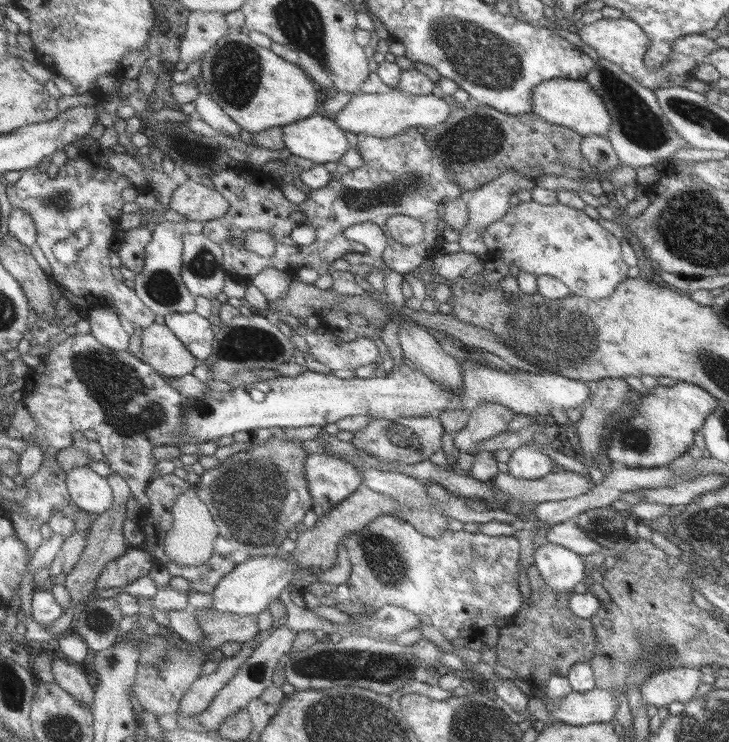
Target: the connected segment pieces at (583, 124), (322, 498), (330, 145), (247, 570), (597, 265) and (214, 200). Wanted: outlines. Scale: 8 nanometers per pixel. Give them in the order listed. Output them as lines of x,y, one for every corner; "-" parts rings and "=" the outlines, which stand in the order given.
555,79
541,82
533,90
532,113
559,127
584,136
606,137
611,127
611,114
601,96
586,81
=
308,454
306,481
314,504
325,511
350,497
358,486
364,485
358,465
348,463
334,455
=
318,114
283,127
283,139
292,155
311,160
315,165
342,162
340,158
351,147
333,117
=
260,556
249,559
221,580
213,594
213,605
208,609
242,616
258,615
268,610
270,602
279,598
279,594
288,586
296,572
298,568
295,568
288,559
282,559
282,556
=
521,202
481,232
489,253
499,253
506,264
515,264
522,272
553,276
569,288
572,295
590,301
606,298
624,279
629,266
621,257
621,242
583,210
560,203
544,206
=
194,179
187,180
173,193
170,208
188,220
207,223
230,212
230,200
218,189
208,188

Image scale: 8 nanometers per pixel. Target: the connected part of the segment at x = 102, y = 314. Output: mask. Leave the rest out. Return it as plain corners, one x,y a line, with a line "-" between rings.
97,305
90,309
91,330
102,344
125,351
131,345
131,335
124,330
121,316
110,307

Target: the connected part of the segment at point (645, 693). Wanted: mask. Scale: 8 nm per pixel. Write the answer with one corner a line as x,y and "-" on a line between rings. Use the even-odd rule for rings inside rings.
665,668
653,672
639,687
646,707
668,707
672,702
687,703
702,683
701,671
692,668

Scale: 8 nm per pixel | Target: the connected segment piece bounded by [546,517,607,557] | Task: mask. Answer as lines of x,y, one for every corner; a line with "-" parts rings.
576,517
560,522
556,526
551,526
546,532
548,543
556,544
561,548
566,548
579,556
588,556
592,553
604,553
607,549
600,546
584,534
578,526

